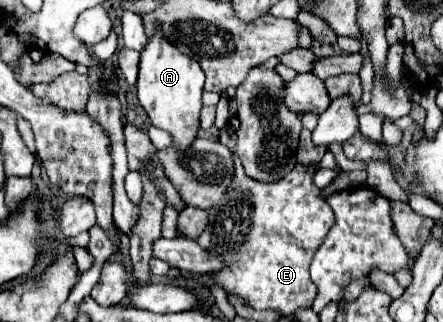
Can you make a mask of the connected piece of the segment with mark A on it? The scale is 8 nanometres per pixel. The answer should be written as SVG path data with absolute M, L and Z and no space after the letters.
M156 27L140 53L140 73L136 83L138 101L146 109L152 125L166 129L174 137L176 147L188 147L200 131L202 85L204 71L198 61L172 47L172 43L162 35L162 27Z

